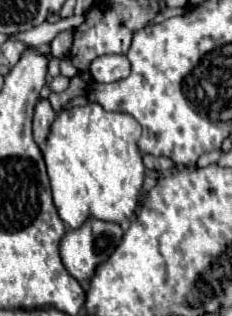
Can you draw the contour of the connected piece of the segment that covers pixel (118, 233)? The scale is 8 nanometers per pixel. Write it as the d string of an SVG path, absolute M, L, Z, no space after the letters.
M86 219L82 227L78 229L68 229L64 233L64 237L60 239L60 257L64 267L68 269L68 273L78 279L82 285L90 281L90 277L94 275L94 269L106 261L106 257L110 257L110 253L118 247L120 239L122 239L124 231L118 223L110 223L110 221L100 221L100 219Z

